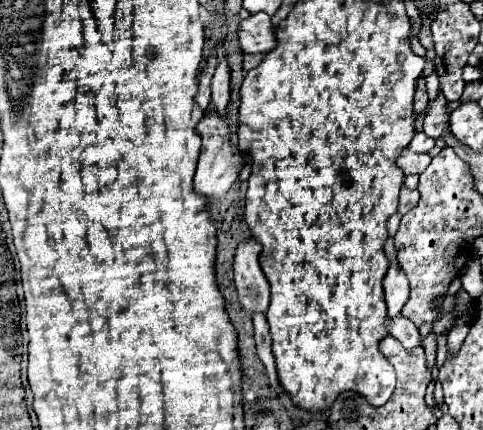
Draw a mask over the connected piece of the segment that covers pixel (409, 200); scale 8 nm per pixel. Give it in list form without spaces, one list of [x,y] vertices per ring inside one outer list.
[[[402,187],[400,191],[400,205],[398,205],[398,213],[406,213],[408,205],[416,205],[418,203],[418,191],[410,191],[406,187]]]

